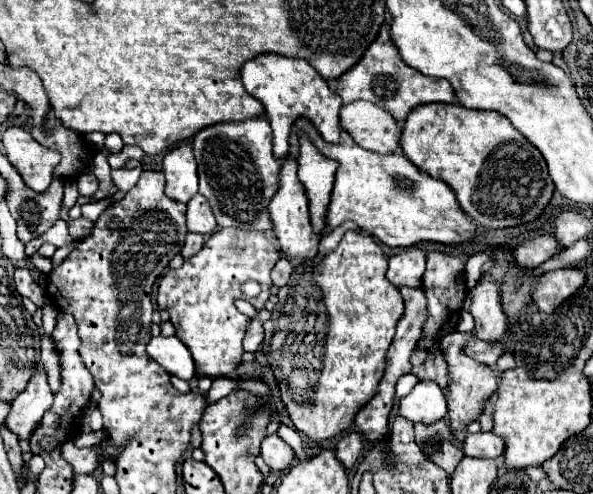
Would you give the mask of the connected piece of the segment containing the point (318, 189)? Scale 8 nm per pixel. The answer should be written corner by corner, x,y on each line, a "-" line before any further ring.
300,134
300,150
294,158
298,162
298,180
302,182
308,196
312,228
316,234
322,234
326,228
324,218
330,204
338,162
320,154
306,134

